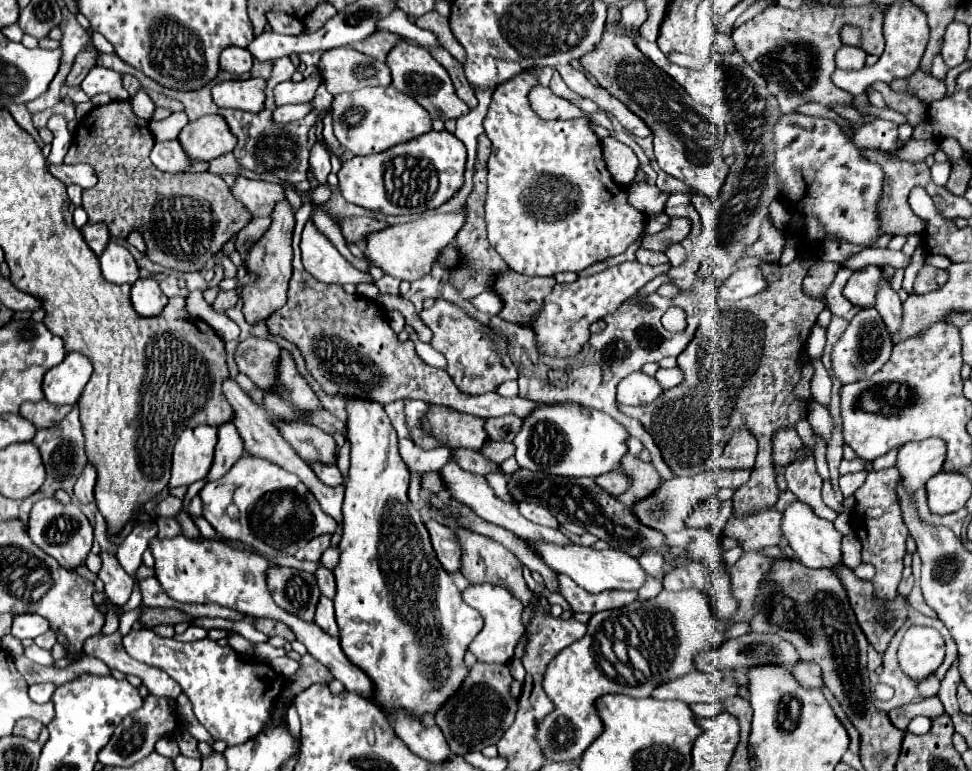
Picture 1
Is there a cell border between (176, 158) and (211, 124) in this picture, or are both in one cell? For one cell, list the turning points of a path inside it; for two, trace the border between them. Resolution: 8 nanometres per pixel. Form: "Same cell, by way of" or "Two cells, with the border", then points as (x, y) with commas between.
Two cells, with the border (177, 140), (182, 145), (186, 155), (188, 155), (188, 159), (195, 162), (203, 161), (204, 163), (209, 163)

